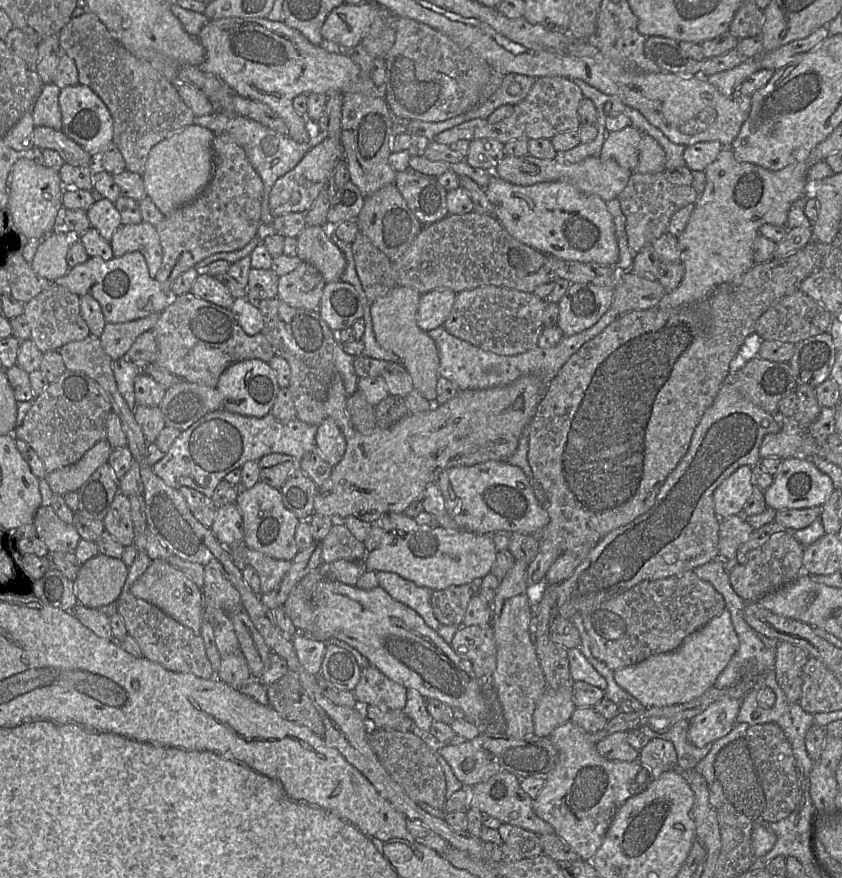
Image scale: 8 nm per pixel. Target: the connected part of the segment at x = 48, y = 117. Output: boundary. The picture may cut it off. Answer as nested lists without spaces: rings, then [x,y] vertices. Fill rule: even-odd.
[[[52,83],[44,84],[32,107],[35,126],[46,126],[61,130],[62,118],[58,101],[59,92],[60,88],[58,86]]]

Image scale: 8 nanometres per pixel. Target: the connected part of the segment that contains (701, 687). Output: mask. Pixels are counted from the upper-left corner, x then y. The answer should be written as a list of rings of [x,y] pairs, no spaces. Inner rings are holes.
[[[726,608],[707,624],[688,635],[675,650],[656,654],[614,671],[617,684],[645,707],[664,707],[689,702],[713,687],[739,646]]]

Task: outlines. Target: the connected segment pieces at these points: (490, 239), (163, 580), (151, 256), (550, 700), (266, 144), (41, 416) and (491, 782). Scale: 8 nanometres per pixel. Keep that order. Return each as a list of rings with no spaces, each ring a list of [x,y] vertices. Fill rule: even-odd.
[[[475,211],[448,215],[423,226],[406,253],[393,262],[393,277],[397,286],[412,288],[421,295],[441,288],[457,294],[482,286],[533,293],[548,273],[544,253],[512,237],[495,217]]]
[[[152,560],[145,572],[134,581],[129,590],[134,596],[157,606],[180,624],[200,633],[204,622],[202,588],[167,560]]]
[[[148,222],[120,225],[110,240],[115,257],[140,252],[147,263],[149,274],[155,278],[159,271],[163,250],[156,227]]]
[[[571,681],[558,690],[546,690],[533,713],[534,732],[538,737],[549,737],[559,725],[570,721],[577,708],[573,702]]]
[[[215,111],[209,115],[195,116],[193,124],[208,128],[214,134],[228,134],[244,150],[251,165],[263,182],[261,222],[267,225],[272,224],[273,221],[269,205],[269,197],[273,185],[280,177],[294,169],[309,149],[324,139],[324,133],[320,133],[315,139],[311,139],[309,143],[299,143],[289,136],[282,135],[255,120],[241,115],[229,115],[221,111]]]
[[[66,371],[31,401],[31,407],[13,436],[26,442],[40,457],[46,473],[76,463],[97,442],[106,438],[106,420],[112,412],[111,404],[96,381],[78,371]]]
[[[501,771],[486,782],[467,787],[471,791],[469,808],[478,809],[483,816],[496,818],[502,824],[518,826],[538,835],[555,834],[554,828],[536,815],[533,810],[534,799],[522,790],[520,782],[518,776]]]

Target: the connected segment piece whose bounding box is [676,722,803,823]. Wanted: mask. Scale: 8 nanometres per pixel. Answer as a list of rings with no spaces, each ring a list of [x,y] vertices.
[[[737,723],[726,736],[711,744],[709,753],[698,764],[697,761],[687,762],[689,756],[681,757],[678,749],[676,752],[679,767],[695,769],[709,785],[715,780],[719,781],[726,801],[753,821],[778,822],[802,803],[797,762],[790,742],[776,723]]]

